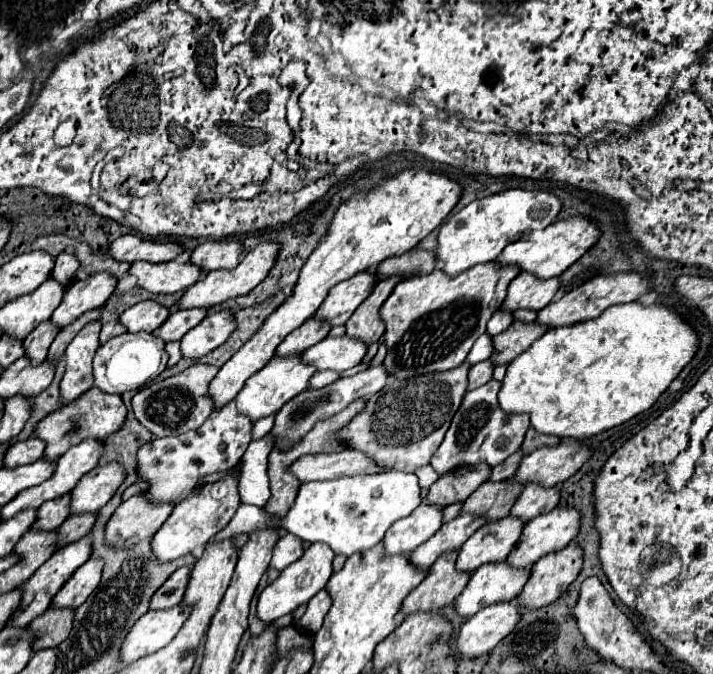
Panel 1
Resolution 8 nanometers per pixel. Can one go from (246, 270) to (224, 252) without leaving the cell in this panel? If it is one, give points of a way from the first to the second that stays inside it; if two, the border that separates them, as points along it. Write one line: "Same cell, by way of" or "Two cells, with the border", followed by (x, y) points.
Two cells, with the border (203, 273), (213, 272), (214, 270), (236, 268), (236, 266), (238, 266), (238, 264), (241, 262), (241, 259), (245, 252)

